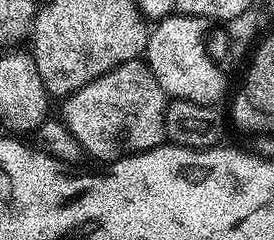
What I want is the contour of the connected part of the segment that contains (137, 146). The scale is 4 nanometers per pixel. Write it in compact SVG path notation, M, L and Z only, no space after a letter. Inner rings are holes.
M132 59L68 96L59 115L88 158L90 155L93 159L112 161L150 151L166 142L163 125L166 102L165 90L155 81L148 63Z

